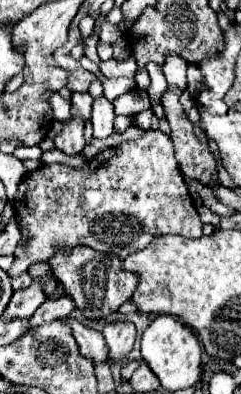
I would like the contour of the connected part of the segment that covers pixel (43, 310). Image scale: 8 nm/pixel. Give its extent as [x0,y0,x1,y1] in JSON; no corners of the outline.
[29,298,75,330]

